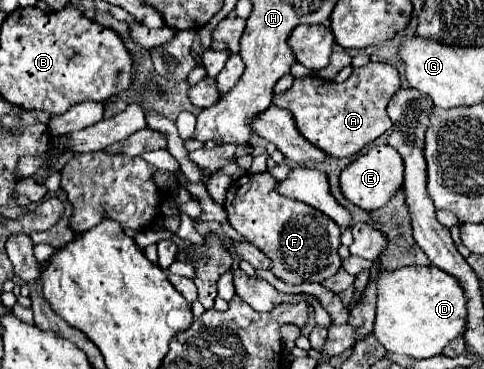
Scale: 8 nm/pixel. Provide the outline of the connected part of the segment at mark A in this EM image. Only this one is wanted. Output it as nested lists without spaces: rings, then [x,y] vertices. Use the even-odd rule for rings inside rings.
[[[367,63],[363,67],[353,67],[351,77],[343,83],[313,75],[299,77],[293,81],[289,91],[273,97],[273,105],[293,113],[297,131],[311,145],[329,157],[351,157],[391,129],[393,123],[387,115],[387,103],[391,101],[393,93],[399,91],[399,83],[401,79],[395,67],[385,63]]]

